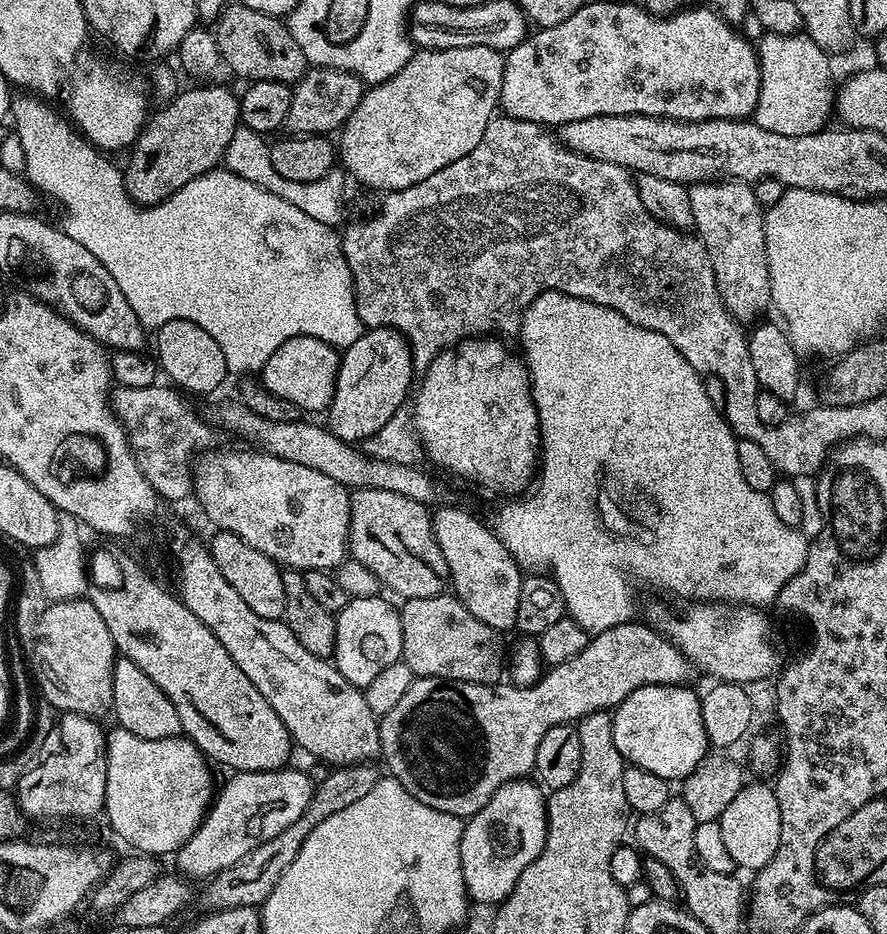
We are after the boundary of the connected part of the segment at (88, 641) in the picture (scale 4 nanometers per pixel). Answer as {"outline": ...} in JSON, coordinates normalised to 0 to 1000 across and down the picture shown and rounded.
{"outline":[[[103,641],[65,642],[55,646],[47,666],[38,673],[41,691],[34,694],[34,719],[39,736],[64,763],[82,762],[117,769],[126,762],[126,731],[133,706],[131,688],[124,683],[115,657]]]}

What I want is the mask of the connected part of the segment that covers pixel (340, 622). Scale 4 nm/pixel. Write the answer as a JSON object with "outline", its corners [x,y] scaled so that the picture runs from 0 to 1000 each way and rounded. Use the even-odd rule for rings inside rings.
{"outline":[[[432,637],[418,638],[417,640],[397,640],[392,647],[379,660],[379,696],[377,710],[383,721],[396,730],[400,737],[410,738],[413,733],[430,717],[435,717],[444,708],[453,702],[453,670],[451,669],[451,657],[445,650],[433,643]]]}

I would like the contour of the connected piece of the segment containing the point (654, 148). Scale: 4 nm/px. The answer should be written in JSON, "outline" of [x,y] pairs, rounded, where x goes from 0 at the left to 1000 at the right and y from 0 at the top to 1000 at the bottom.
{"outline":[[[671,124],[630,134],[629,148],[639,158],[657,167],[679,173],[692,173],[717,186],[741,187],[775,199],[808,191],[840,195],[876,193],[884,197],[885,202],[909,201],[923,206],[943,206],[947,210],[957,210],[958,213],[974,214],[974,208],[965,208],[965,188],[961,191],[956,186],[956,154],[965,152],[961,152],[961,148],[952,148],[952,135],[936,137],[891,147],[861,139],[847,127],[782,130],[753,128],[749,124]]]}

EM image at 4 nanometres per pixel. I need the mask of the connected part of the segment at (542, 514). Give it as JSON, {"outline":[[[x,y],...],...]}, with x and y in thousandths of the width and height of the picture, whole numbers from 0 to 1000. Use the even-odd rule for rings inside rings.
{"outline":[[[609,313],[586,340],[584,365],[591,372],[589,384],[595,391],[600,407],[600,425],[609,453],[609,490],[602,517],[590,529],[573,533],[552,557],[552,564],[575,589],[582,603],[591,610],[617,610],[636,637],[639,658],[665,679],[682,677],[698,668],[709,667],[717,655],[717,647],[708,639],[708,620],[727,621],[740,630],[754,630],[771,645],[824,645],[844,649],[869,648],[876,636],[904,610],[911,596],[913,578],[902,565],[892,565],[873,548],[867,532],[850,525],[832,499],[832,470],[813,438],[800,430],[794,416],[790,399],[773,388],[763,373],[746,358],[724,349],[715,349],[701,336],[664,321],[649,319],[637,313]]]}

